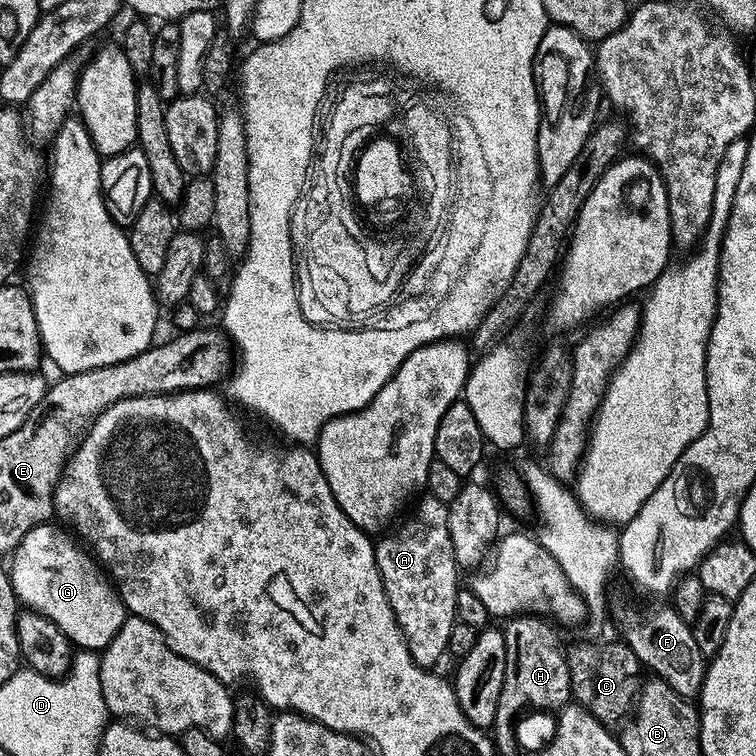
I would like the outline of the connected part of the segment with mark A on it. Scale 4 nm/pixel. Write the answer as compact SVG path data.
M425 495L425 500L411 509L412 517L397 530L393 536L376 544L378 570L384 579L384 590L388 595L389 606L396 615L397 626L408 644L408 650L417 667L432 670L443 657L447 657L451 631L458 621L456 618L456 599L462 590L462 584L456 578L458 565L456 551L452 545L452 535L448 530L448 508L432 495Z

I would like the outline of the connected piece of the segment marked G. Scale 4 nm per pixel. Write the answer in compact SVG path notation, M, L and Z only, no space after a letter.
M44 524L26 534L15 553L16 561L10 564L16 599L25 609L50 618L77 649L100 654L120 633L130 613L99 563L64 532L52 524Z

